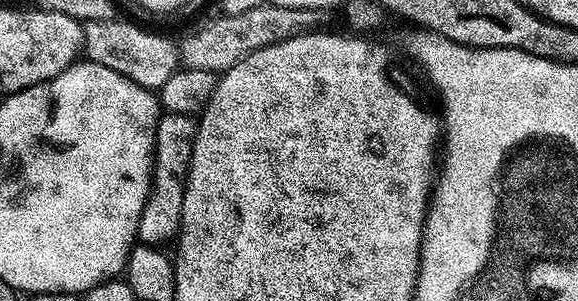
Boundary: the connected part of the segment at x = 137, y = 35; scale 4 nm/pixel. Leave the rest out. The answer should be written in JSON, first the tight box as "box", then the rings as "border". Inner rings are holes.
{"box":[83,21,181,91],"border":[[[89,21],[83,25],[83,49],[86,60],[101,63],[146,89],[157,91],[180,68],[181,62],[176,42],[162,37],[159,33],[150,33],[131,21]]]}

